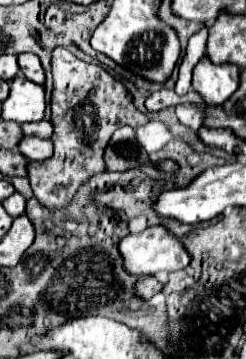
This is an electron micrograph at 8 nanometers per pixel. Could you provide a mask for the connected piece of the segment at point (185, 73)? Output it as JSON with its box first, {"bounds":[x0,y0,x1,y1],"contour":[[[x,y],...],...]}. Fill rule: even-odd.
{"bounds":[176,30,208,96],"contour":[[[200,30],[196,32],[190,42],[188,42],[188,48],[186,48],[186,54],[184,54],[184,60],[180,64],[180,72],[178,72],[178,82],[176,82],[176,94],[178,96],[184,96],[186,92],[190,92],[190,80],[192,80],[192,70],[196,66],[196,62],[200,62],[200,58],[204,58],[206,54],[206,36],[208,36],[208,30]]]}

